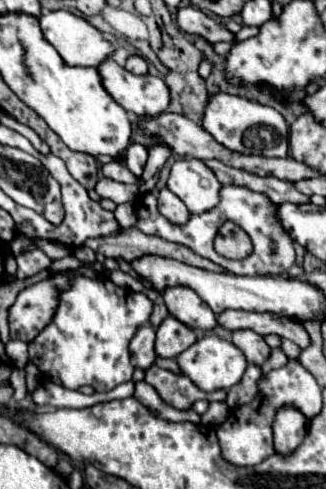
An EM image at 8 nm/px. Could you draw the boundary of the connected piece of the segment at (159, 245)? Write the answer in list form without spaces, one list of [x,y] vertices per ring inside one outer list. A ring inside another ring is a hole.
[[[126,228],[116,236],[88,240],[88,242],[84,242],[84,246],[90,246],[92,250],[102,252],[106,258],[124,258],[126,262],[132,262],[134,258],[140,258],[144,254],[158,254],[158,256],[168,256],[168,258],[174,258],[184,264],[198,266],[198,268],[210,270],[210,272],[226,272],[222,266],[216,266],[214,262],[210,262],[206,258],[200,258],[186,246],[142,234],[138,228]]]

